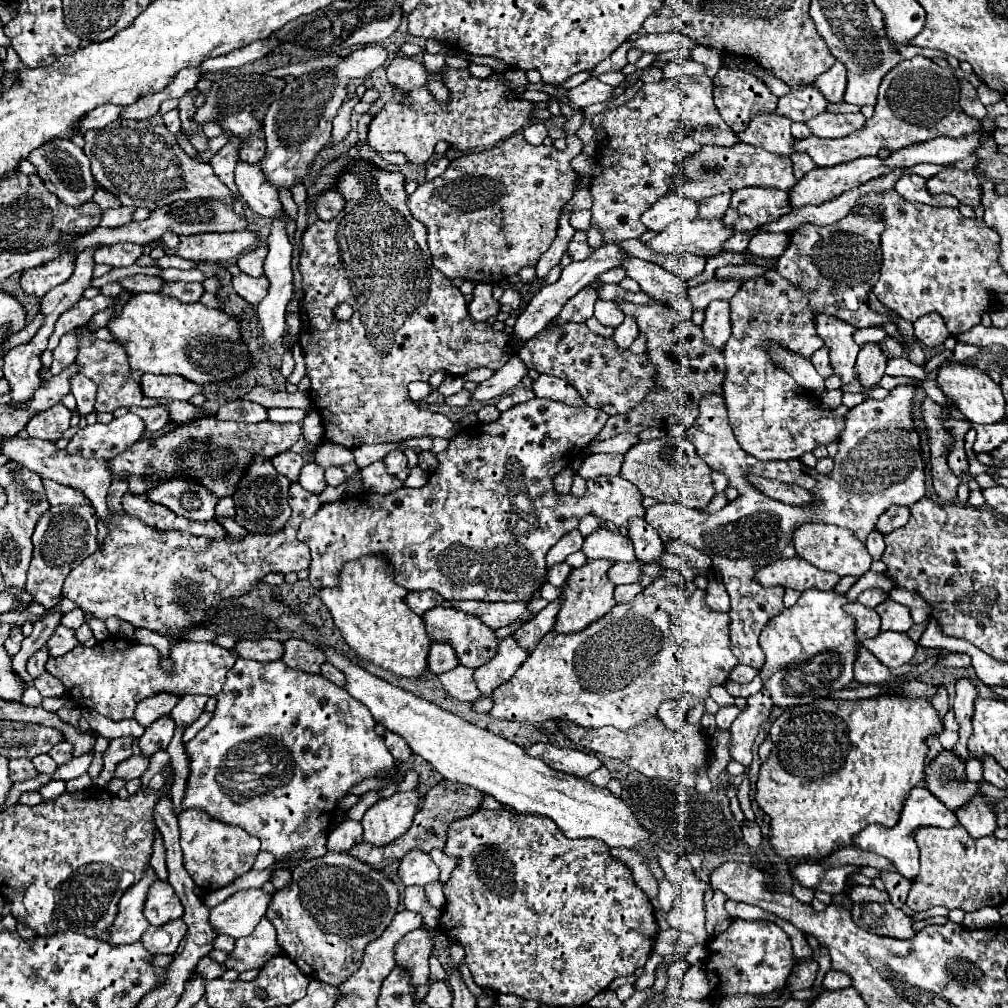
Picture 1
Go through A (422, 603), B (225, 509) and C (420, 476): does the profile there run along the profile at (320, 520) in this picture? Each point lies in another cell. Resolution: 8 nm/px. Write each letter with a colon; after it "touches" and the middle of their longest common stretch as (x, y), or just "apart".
A: touches (429, 589)
B: apart
C: touches (419, 486)

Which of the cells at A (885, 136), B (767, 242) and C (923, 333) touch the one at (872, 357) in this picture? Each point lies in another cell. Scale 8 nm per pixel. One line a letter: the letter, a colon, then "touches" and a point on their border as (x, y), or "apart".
A: apart
B: apart
C: apart

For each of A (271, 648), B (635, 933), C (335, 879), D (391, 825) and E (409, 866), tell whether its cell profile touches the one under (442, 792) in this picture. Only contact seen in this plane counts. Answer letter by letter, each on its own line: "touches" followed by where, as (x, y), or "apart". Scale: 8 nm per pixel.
A: apart
B: touches (456, 819)
C: touches (363, 862)
D: touches (400, 835)
E: touches (412, 849)

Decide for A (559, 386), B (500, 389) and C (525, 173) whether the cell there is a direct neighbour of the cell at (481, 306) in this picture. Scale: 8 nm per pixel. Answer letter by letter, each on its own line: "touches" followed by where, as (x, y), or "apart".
A: apart
B: apart
C: touches (485, 283)

